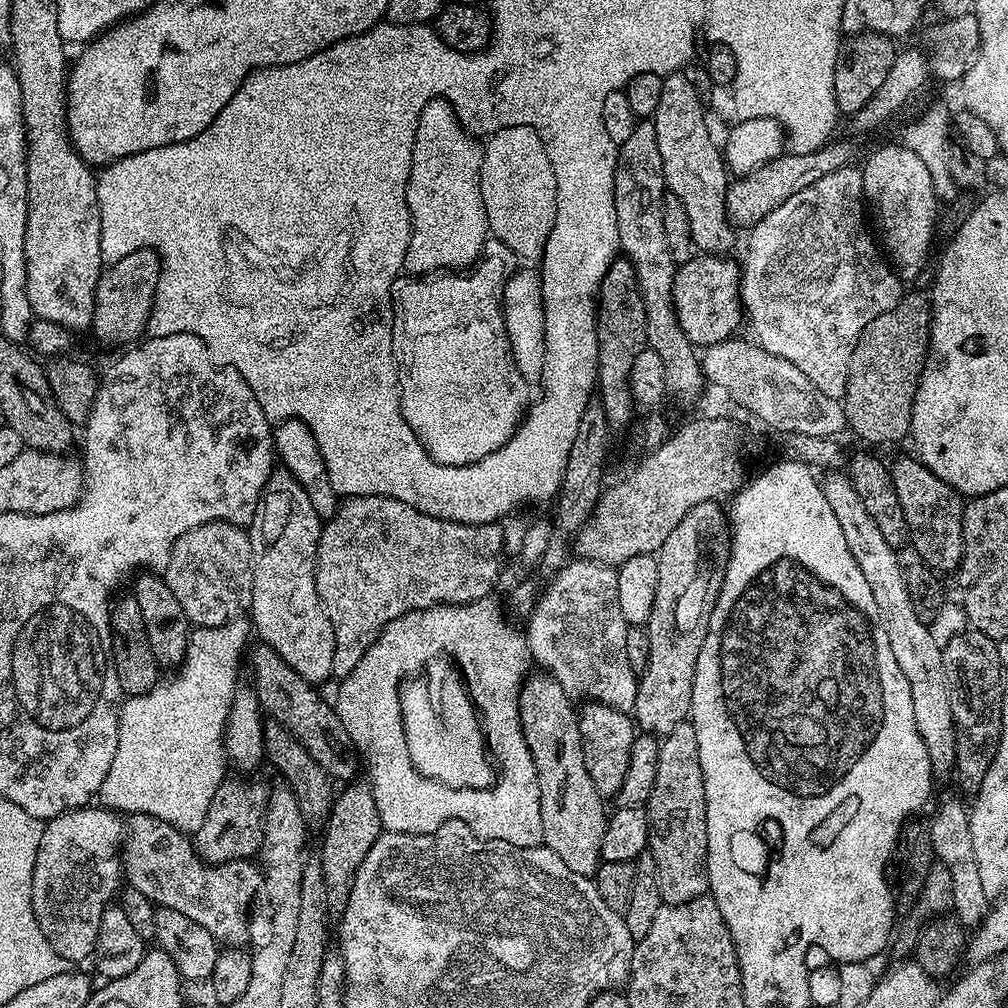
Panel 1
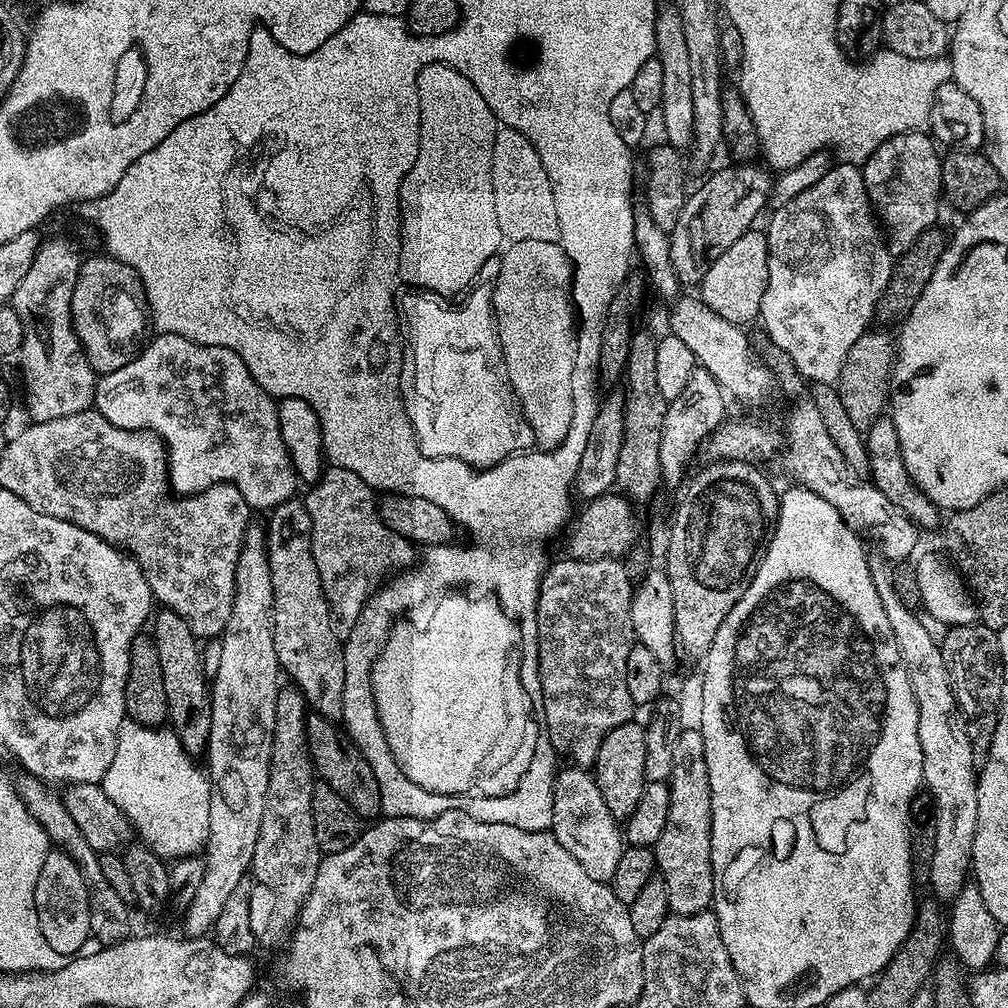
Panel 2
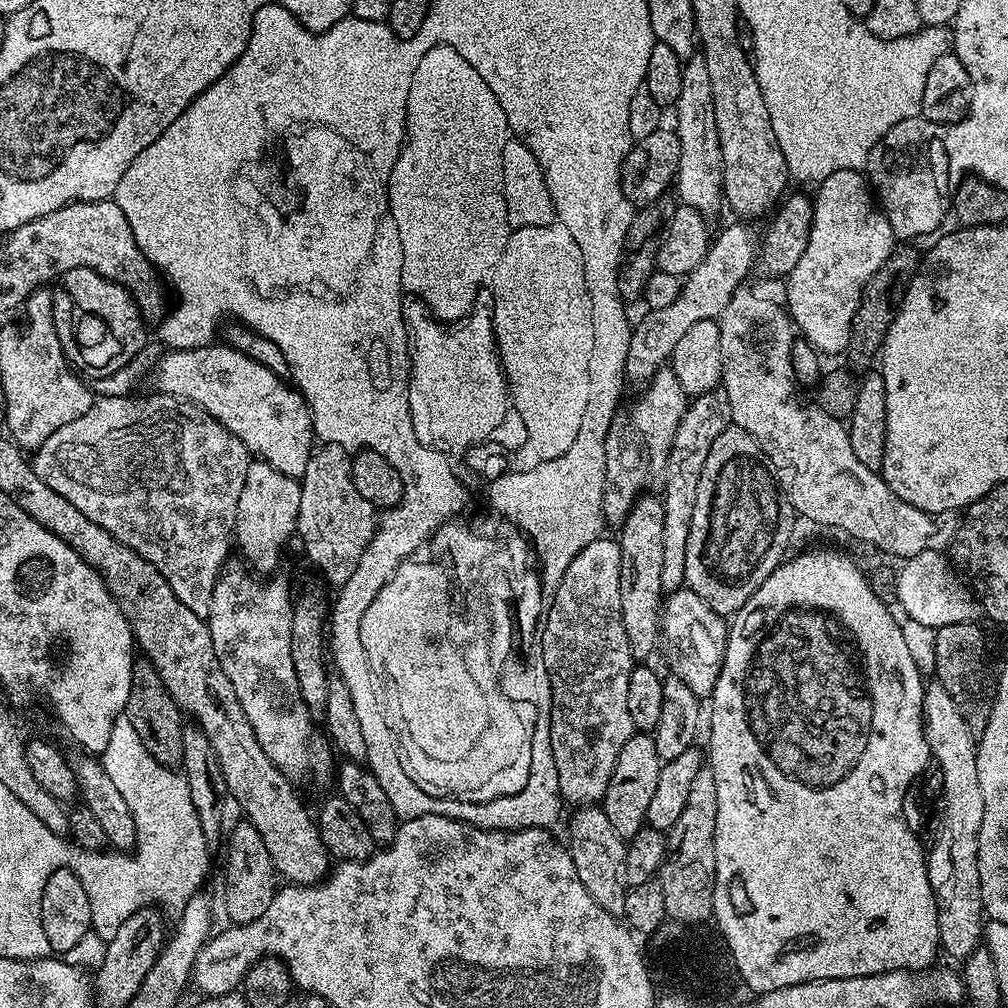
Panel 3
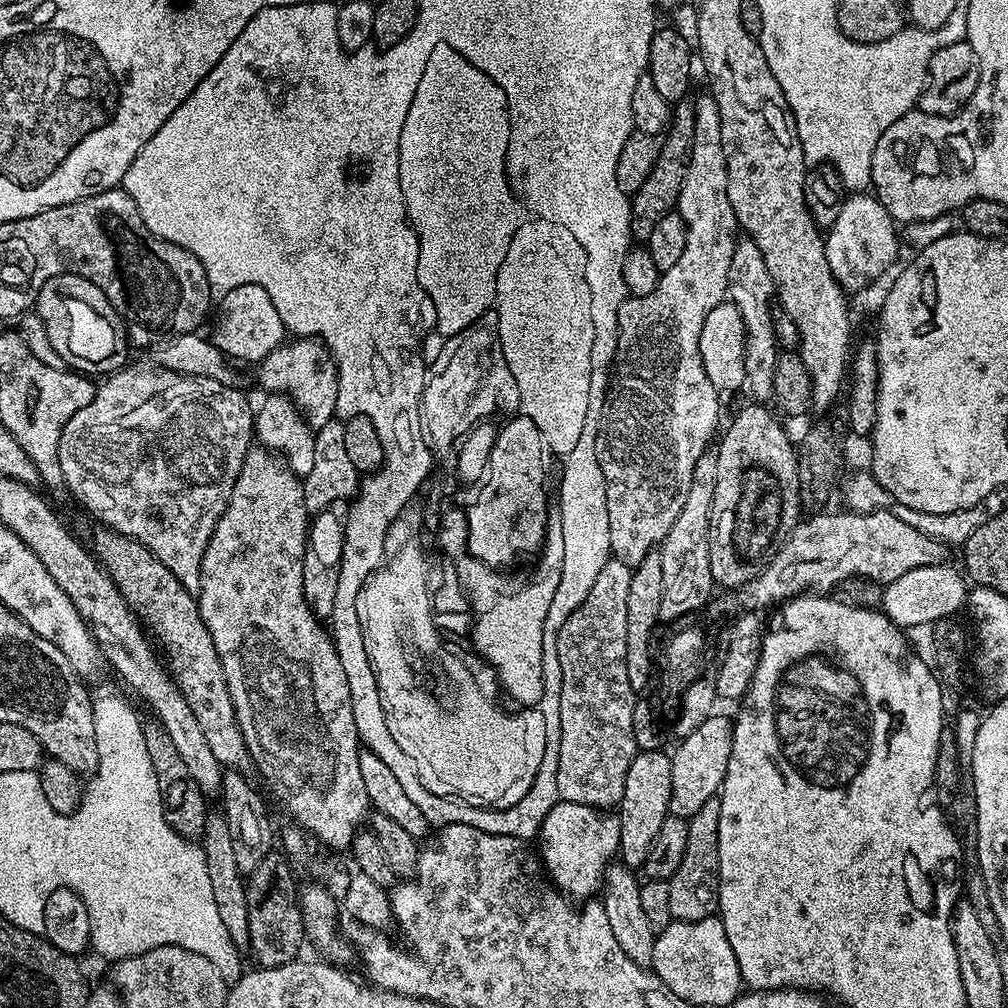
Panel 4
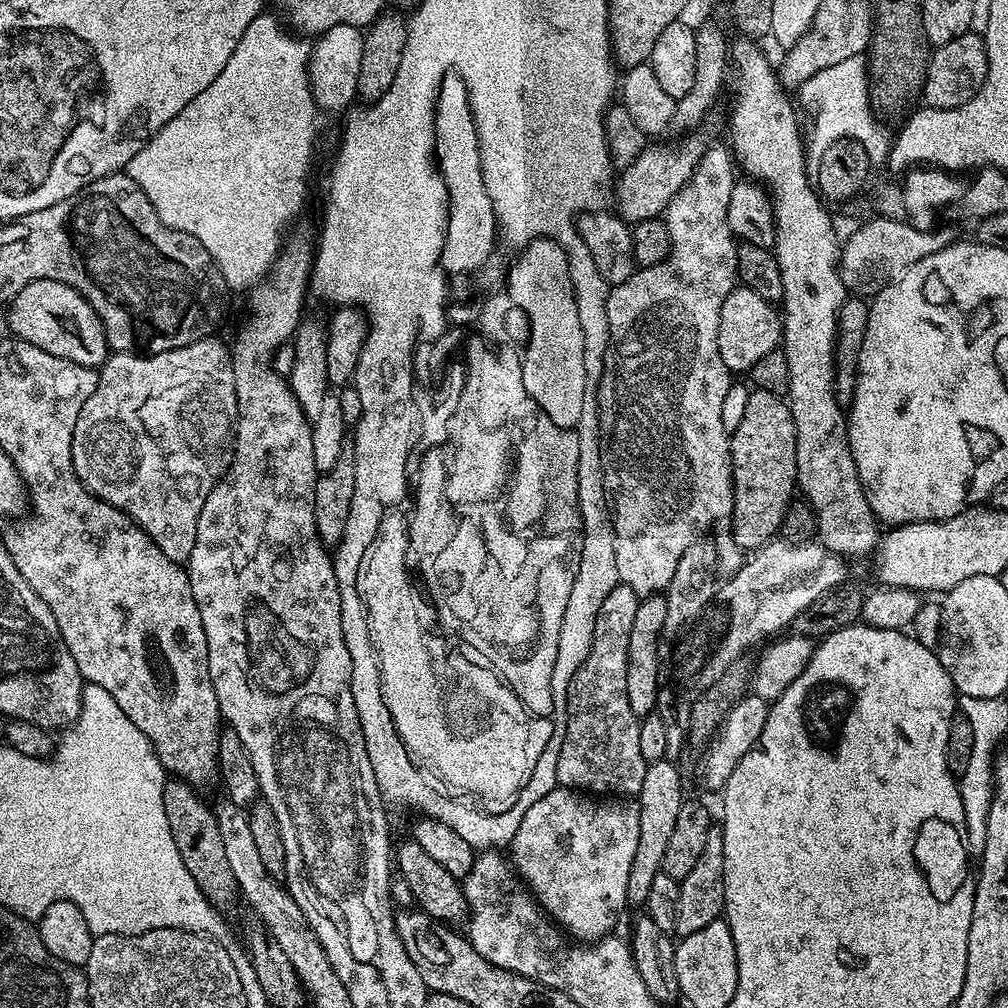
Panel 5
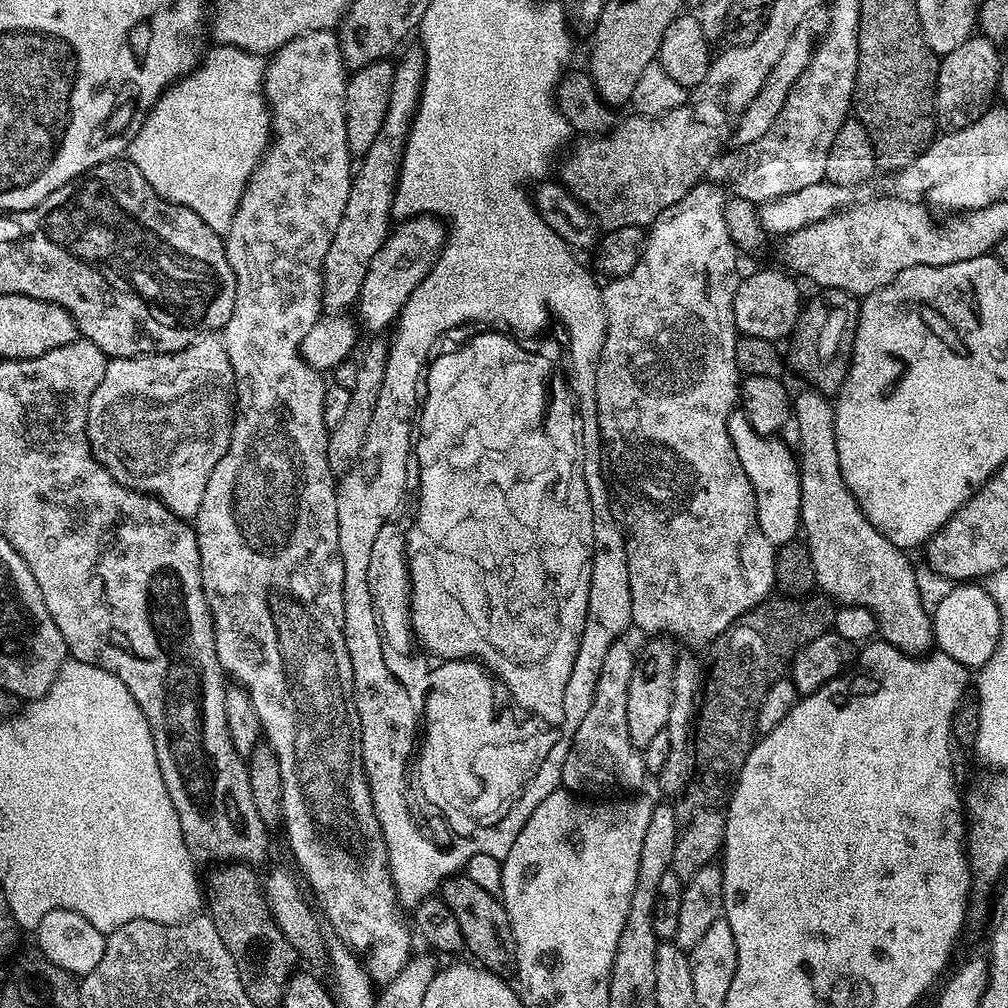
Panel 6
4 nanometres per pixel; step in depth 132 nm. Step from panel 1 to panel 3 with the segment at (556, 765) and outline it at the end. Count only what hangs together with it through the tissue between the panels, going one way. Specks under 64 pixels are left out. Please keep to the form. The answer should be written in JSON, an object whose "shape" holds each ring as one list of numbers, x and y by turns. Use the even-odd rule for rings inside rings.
{"shape":[[584,806,573,812,576,813,568,824,568,836,572,841,567,841,566,847,572,854,574,870,578,870,578,878,582,878,582,884,594,902,612,916,621,917,629,890,626,883,627,843,618,830,610,826,610,818,606,818,603,807]]}

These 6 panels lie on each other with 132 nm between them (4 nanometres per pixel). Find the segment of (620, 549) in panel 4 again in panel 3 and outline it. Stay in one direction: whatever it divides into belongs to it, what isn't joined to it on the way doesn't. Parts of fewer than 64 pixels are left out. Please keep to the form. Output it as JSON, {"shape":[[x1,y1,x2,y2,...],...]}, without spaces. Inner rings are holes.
{"shape":[[693,54,683,61,682,90,674,105,676,124,674,131,680,139,680,161,674,181,674,192,685,208,698,210,706,218,725,207,724,167,714,118,714,89,710,86,710,73,706,71,704,57],[664,366,643,389,645,391,632,404,628,413,617,415,608,428,604,439,606,446,606,470,604,471,604,493,602,510,609,525,620,526,632,512,637,500,655,484,663,485,668,470,668,457,672,443,689,406,690,397,672,373]]}

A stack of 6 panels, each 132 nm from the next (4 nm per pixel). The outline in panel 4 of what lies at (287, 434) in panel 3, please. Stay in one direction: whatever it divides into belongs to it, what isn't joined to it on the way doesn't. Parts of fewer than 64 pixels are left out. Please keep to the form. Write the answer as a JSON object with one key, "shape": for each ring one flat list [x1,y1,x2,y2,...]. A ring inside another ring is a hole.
{"shape":[[296,338,283,346,274,349,258,364,260,369,260,384,272,394,289,394,292,402,300,409,308,422,308,427,315,430,326,426,336,416,336,403,338,402,338,374,336,362,332,358,323,340,319,338]]}

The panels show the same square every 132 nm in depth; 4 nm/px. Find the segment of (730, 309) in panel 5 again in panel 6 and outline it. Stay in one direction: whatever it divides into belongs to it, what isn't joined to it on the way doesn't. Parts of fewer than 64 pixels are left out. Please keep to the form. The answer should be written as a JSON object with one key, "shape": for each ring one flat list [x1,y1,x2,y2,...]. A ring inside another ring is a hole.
{"shape":[[764,268,761,272,750,273,745,280,743,277,737,283,734,294,734,322,740,336,766,338,773,342,791,337,792,329,800,318,802,299,800,300,799,286,791,280,793,277,787,271,784,272]]}

